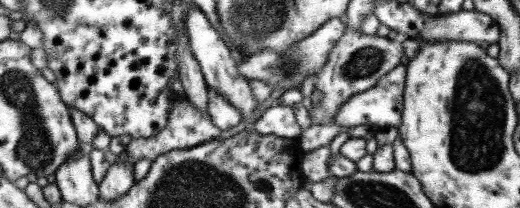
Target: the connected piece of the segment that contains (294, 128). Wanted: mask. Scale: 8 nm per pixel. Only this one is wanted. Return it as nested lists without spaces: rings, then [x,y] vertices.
[[[276,105],[268,108],[256,119],[255,132],[260,135],[275,135],[285,139],[298,139],[302,128],[297,123],[293,107]]]

